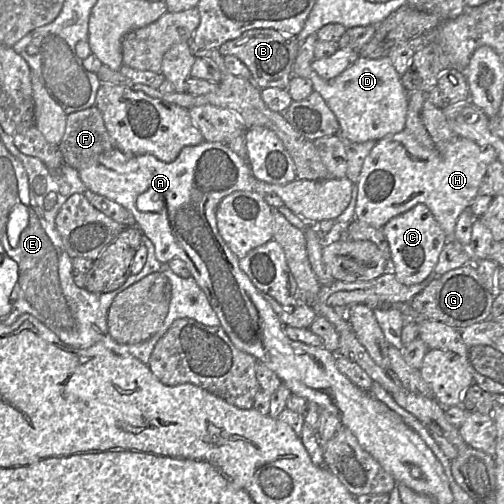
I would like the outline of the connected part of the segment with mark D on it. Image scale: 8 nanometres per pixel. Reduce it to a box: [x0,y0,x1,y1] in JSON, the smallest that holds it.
[293,56,409,142]

